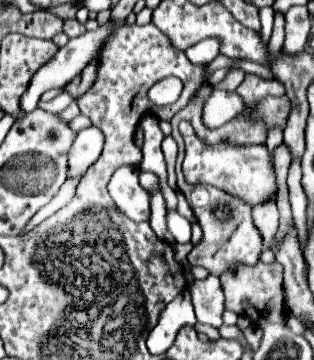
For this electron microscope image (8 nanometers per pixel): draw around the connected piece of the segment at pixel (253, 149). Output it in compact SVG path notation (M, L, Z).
M187 122L179 124L179 132L183 134L185 140L183 174L189 184L211 184L231 196L241 198L249 206L277 200L277 176L267 146L231 146L227 142L207 146L197 138L191 124Z

